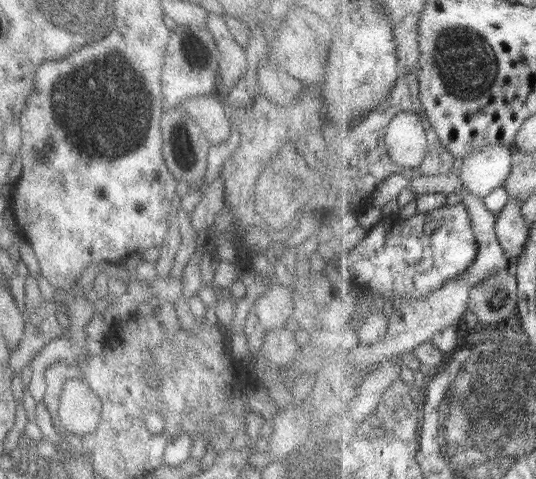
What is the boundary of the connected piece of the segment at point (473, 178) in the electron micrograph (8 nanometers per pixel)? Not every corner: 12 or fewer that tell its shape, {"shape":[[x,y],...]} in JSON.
{"shape":[[487,145],[462,161],[463,185],[486,198],[512,173],[512,145]]}

